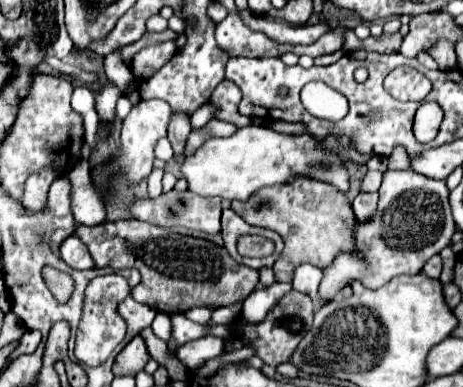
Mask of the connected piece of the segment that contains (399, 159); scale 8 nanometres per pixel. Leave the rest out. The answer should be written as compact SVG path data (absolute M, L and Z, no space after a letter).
M397 147L395 153L389 157L389 169L411 169L409 157L403 151L403 147Z

